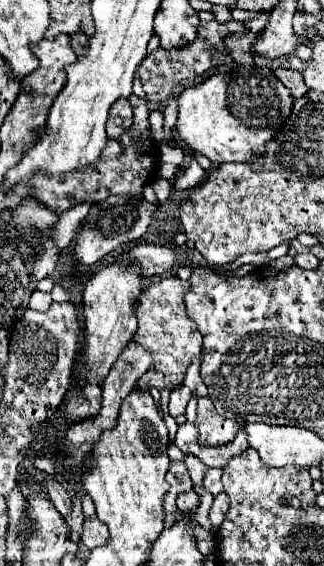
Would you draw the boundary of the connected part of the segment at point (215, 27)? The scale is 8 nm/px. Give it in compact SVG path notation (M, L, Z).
M202 20L200 26L198 26L198 38L194 42L190 42L190 46L184 46L184 48L178 48L178 50L158 48L158 50L150 52L138 68L138 76L140 76L142 88L146 92L146 102L154 108L160 100L164 100L172 92L172 88L180 80L194 78L194 76L198 76L198 74L202 74L202 72L206 72L214 66L232 64L232 56L226 48L224 40L226 40L226 36L230 36L234 32L244 32L244 30L246 30L244 22L234 22L234 20L230 20L230 22L216 22L216 20L206 22L206 20Z

